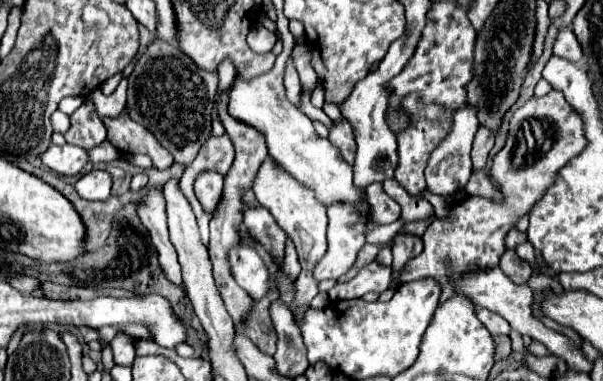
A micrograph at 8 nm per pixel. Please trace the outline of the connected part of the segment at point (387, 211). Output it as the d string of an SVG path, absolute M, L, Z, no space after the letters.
M371 184L365 190L369 194L369 204L371 204L371 216L373 222L369 222L371 226L381 226L381 224L391 224L401 216L401 206L385 194L383 184Z

